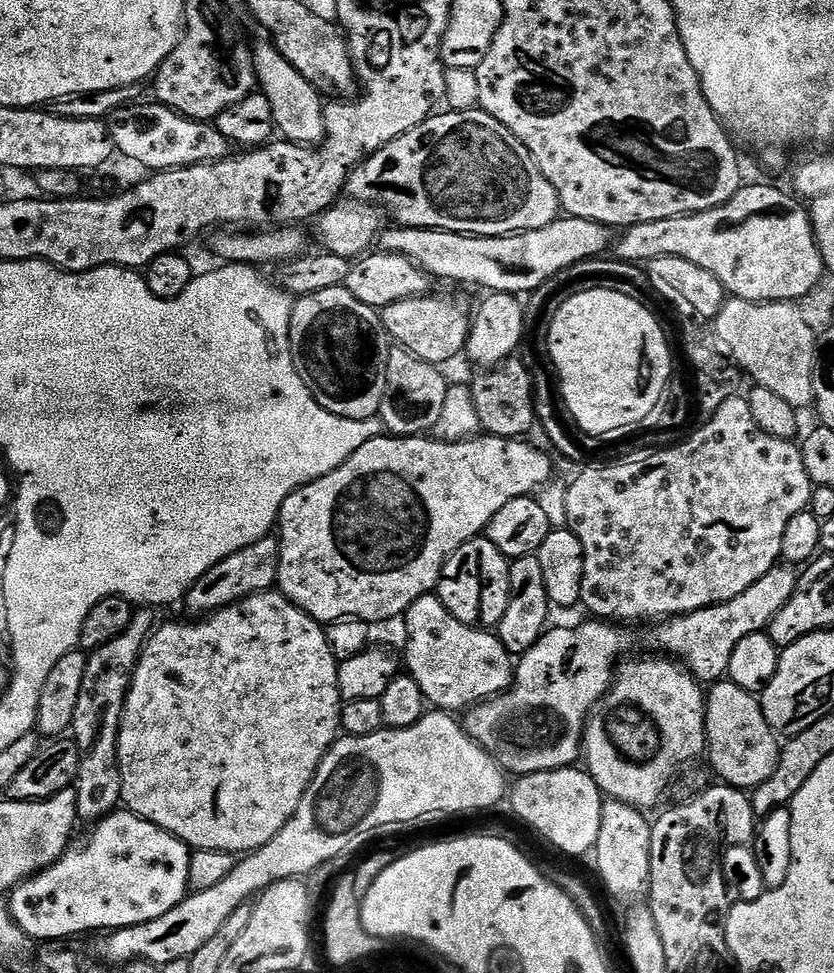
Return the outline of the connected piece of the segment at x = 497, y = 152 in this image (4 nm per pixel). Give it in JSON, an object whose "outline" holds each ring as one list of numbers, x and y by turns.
{"outline":[[479,106,465,112,442,112,394,138,394,142,382,146,382,150,356,167,346,185,347,195,379,206,391,219,396,219,393,221,397,225,467,232,469,236,510,236,514,232,542,230,542,226,557,220,562,209,554,186,540,173,530,150,498,118]]}

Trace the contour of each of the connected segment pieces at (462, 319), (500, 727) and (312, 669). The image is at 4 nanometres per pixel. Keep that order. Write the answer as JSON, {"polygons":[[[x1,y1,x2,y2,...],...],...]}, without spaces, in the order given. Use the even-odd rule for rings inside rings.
{"polygons":[[[415,296,394,302,380,312,380,320,384,323,389,337,399,347,410,350,422,362,430,362,437,366,444,366,447,360,465,351,468,343,470,327,470,308,463,304,456,296]],[[589,619,589,624,580,624,577,628,556,628,545,631,544,637,535,646,519,657,518,663,514,668,514,679,509,691,500,693,499,696,493,696,491,700,485,700,483,704,477,704,475,708,467,713,466,731,476,743,482,745,489,754,496,759,496,763,504,769,505,773,513,777,534,774,540,771,556,771,559,768,573,767,582,756,582,729,596,703,610,691,614,673,621,663,622,657,632,648,632,636,627,632,627,627,617,626,612,622,601,622,599,619]],[[279,590,259,592,243,600,218,609,203,618,192,618,189,624,164,624,155,629,144,643,142,654,128,687,128,697,118,730,118,766,122,778,123,807,144,820,154,822,162,830,174,834,189,849,226,850,237,854,257,852,270,838,274,838,290,822,302,794,316,777,318,766,338,739,342,701,338,690,338,661,331,653,325,625,310,618]]]}

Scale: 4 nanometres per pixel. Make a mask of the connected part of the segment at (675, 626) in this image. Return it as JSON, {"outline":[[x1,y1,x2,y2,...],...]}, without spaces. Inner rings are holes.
{"outline":[[792,566,771,568,750,590,738,594,738,598,730,598,730,602,715,604,702,610,688,612,685,616,674,616,651,625,648,632,649,649,669,657,678,658,697,680,711,686,728,675,730,654,734,654,734,646,742,642,750,634,765,631,768,624,790,602,796,589,798,572]]}

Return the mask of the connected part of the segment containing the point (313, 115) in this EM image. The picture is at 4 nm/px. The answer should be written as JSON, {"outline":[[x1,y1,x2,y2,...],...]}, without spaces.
{"outline":[[263,38,252,48,252,61,259,91,270,102,274,114,274,128,283,139,305,146,324,143,324,105,322,94,276,49,271,39]]}

